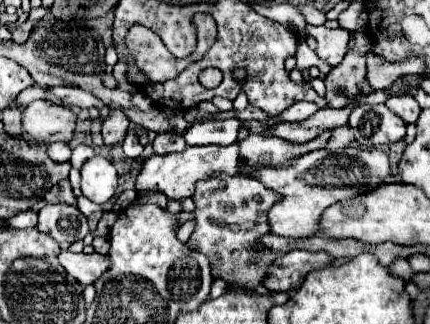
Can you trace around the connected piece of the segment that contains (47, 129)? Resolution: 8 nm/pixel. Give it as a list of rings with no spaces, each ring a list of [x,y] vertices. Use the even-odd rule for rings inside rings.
[[[36,100],[22,110],[22,134],[16,140],[28,144],[50,144],[56,140],[68,142],[74,134],[76,116],[54,102]]]

